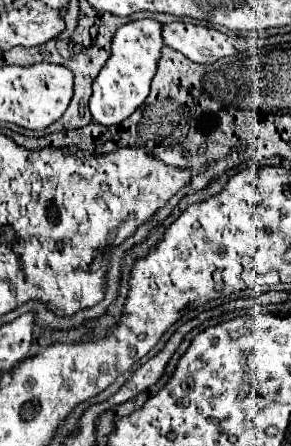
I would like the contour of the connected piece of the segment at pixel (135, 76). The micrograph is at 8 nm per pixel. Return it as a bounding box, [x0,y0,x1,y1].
[89,20,165,126]

